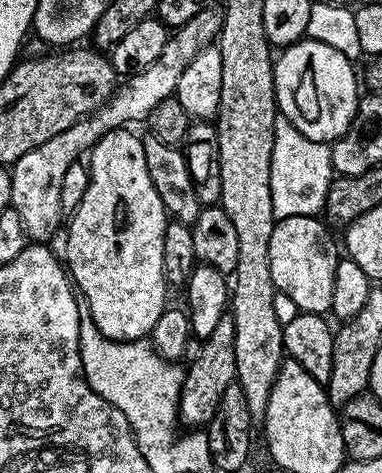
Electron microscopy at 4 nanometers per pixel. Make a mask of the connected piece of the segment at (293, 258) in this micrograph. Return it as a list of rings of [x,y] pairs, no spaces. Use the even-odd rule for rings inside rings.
[[[291,215],[282,218],[271,232],[271,280],[273,287],[307,314],[328,315],[332,311],[332,293],[335,292],[336,266],[339,261],[333,247],[330,227],[320,217]]]

